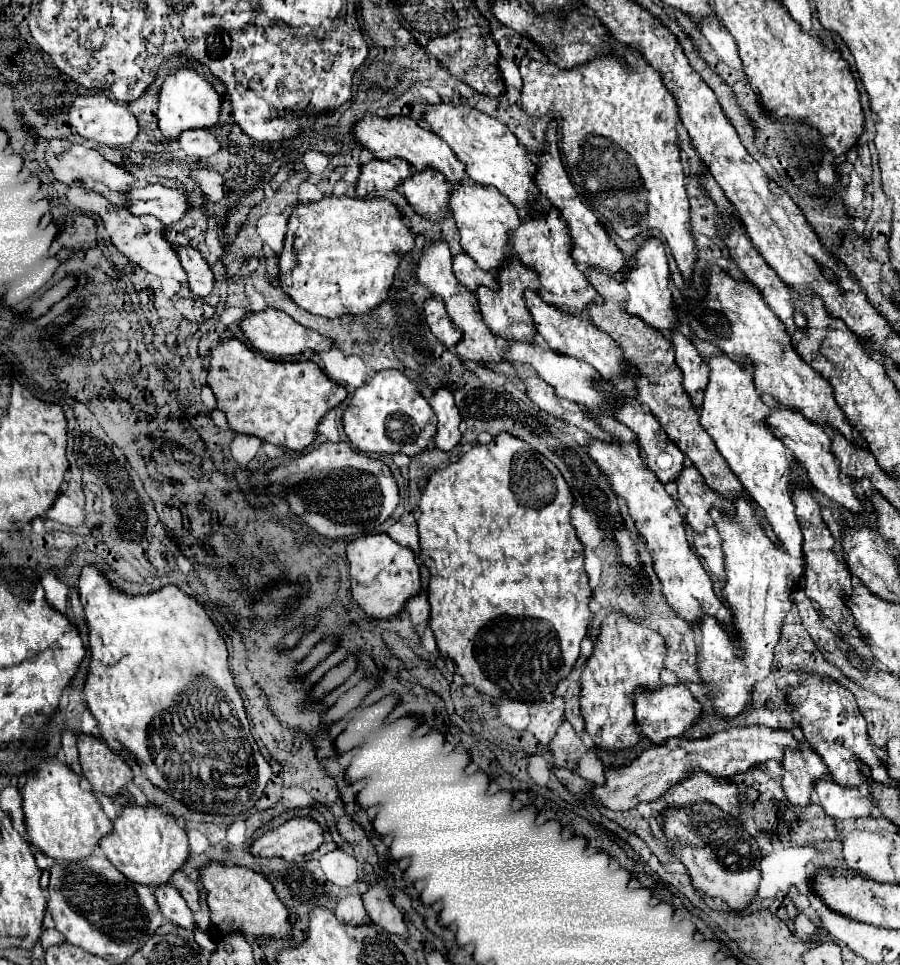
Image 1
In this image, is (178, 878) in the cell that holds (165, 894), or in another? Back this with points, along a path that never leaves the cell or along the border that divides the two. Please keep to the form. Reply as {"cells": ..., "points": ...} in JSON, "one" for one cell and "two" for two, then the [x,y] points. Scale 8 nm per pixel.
{"cells":"two","points":[[171,881],[175,889],[179,891],[187,902],[187,907],[194,914]]}

